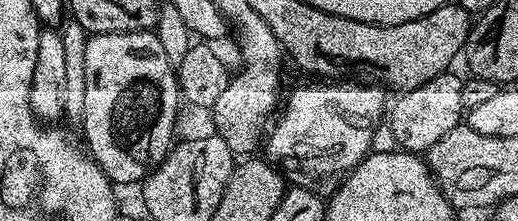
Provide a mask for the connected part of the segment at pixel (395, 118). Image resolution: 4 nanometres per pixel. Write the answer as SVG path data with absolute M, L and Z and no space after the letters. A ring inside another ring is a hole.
M453 71L442 72L436 78L424 82L424 86L416 86L411 92L401 93L398 101L393 101L388 112L388 124L390 120L390 132L399 149L425 154L430 151L448 130L452 130L457 124L463 123L464 109L462 106L463 77L453 76Z

